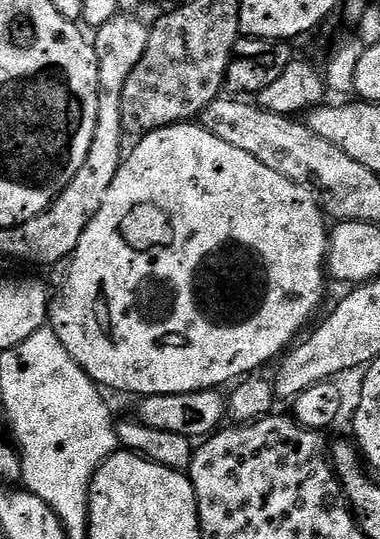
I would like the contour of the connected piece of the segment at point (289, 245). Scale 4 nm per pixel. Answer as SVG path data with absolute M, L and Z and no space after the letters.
M178 122L174 126L143 135L137 142L140 143L133 150L131 147L121 161L114 176L114 184L110 184L106 200L102 200L102 208L98 208L86 232L82 232L82 240L78 240L78 248L71 257L70 280L55 295L50 306L50 329L58 336L58 340L62 340L66 352L74 356L78 365L101 388L109 386L112 390L135 396L185 394L224 388L227 382L235 383L264 368L271 358L283 355L297 341L296 333L319 308L324 298L330 233L329 227L324 227L326 215L317 195L307 185L266 168L262 160L254 160L250 152L242 152L242 148L234 148L234 144L218 140L218 136L206 132L202 125Z

